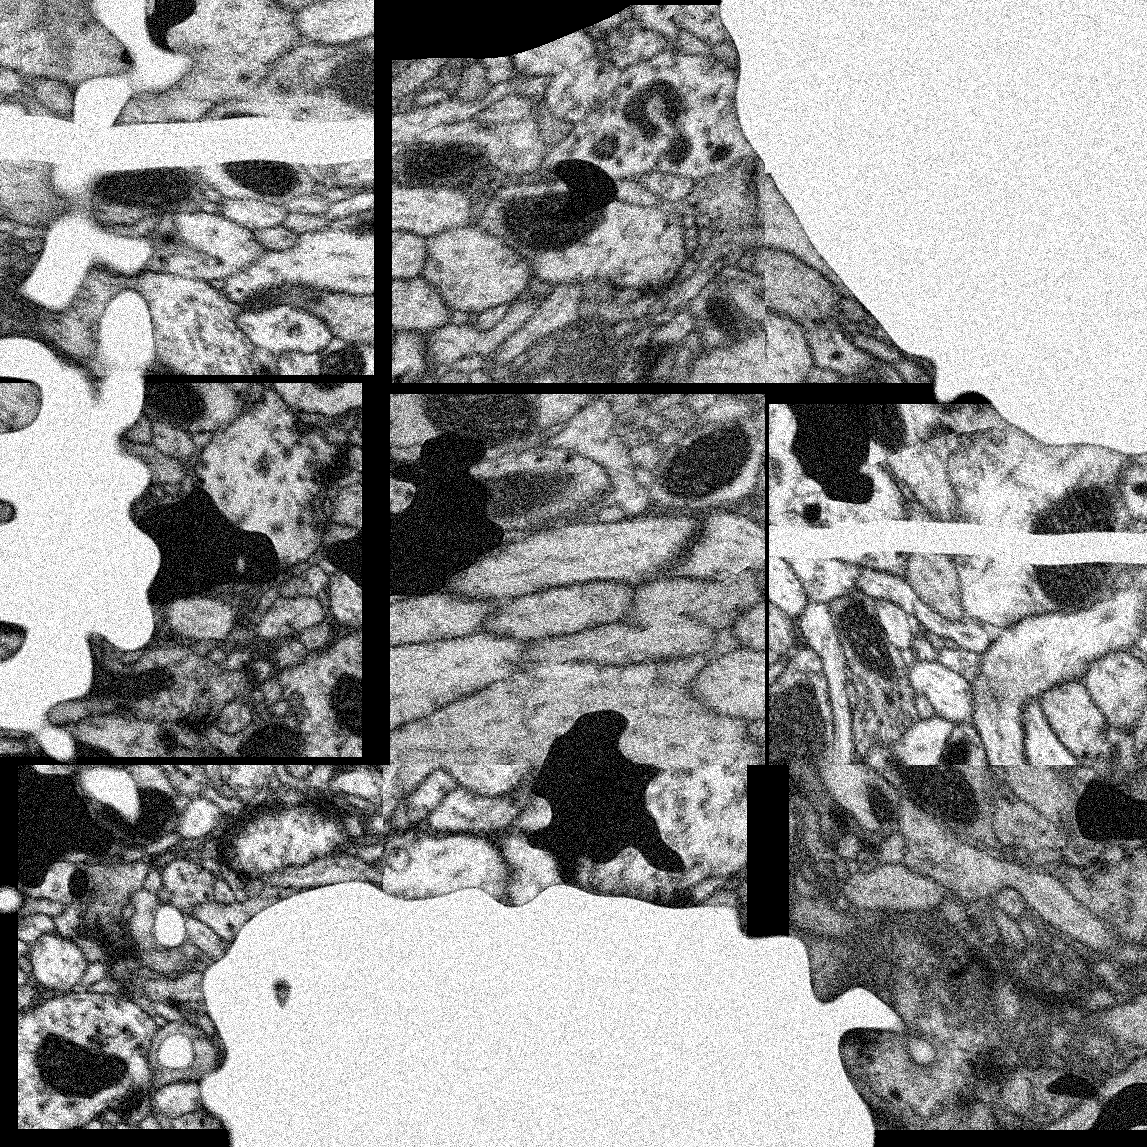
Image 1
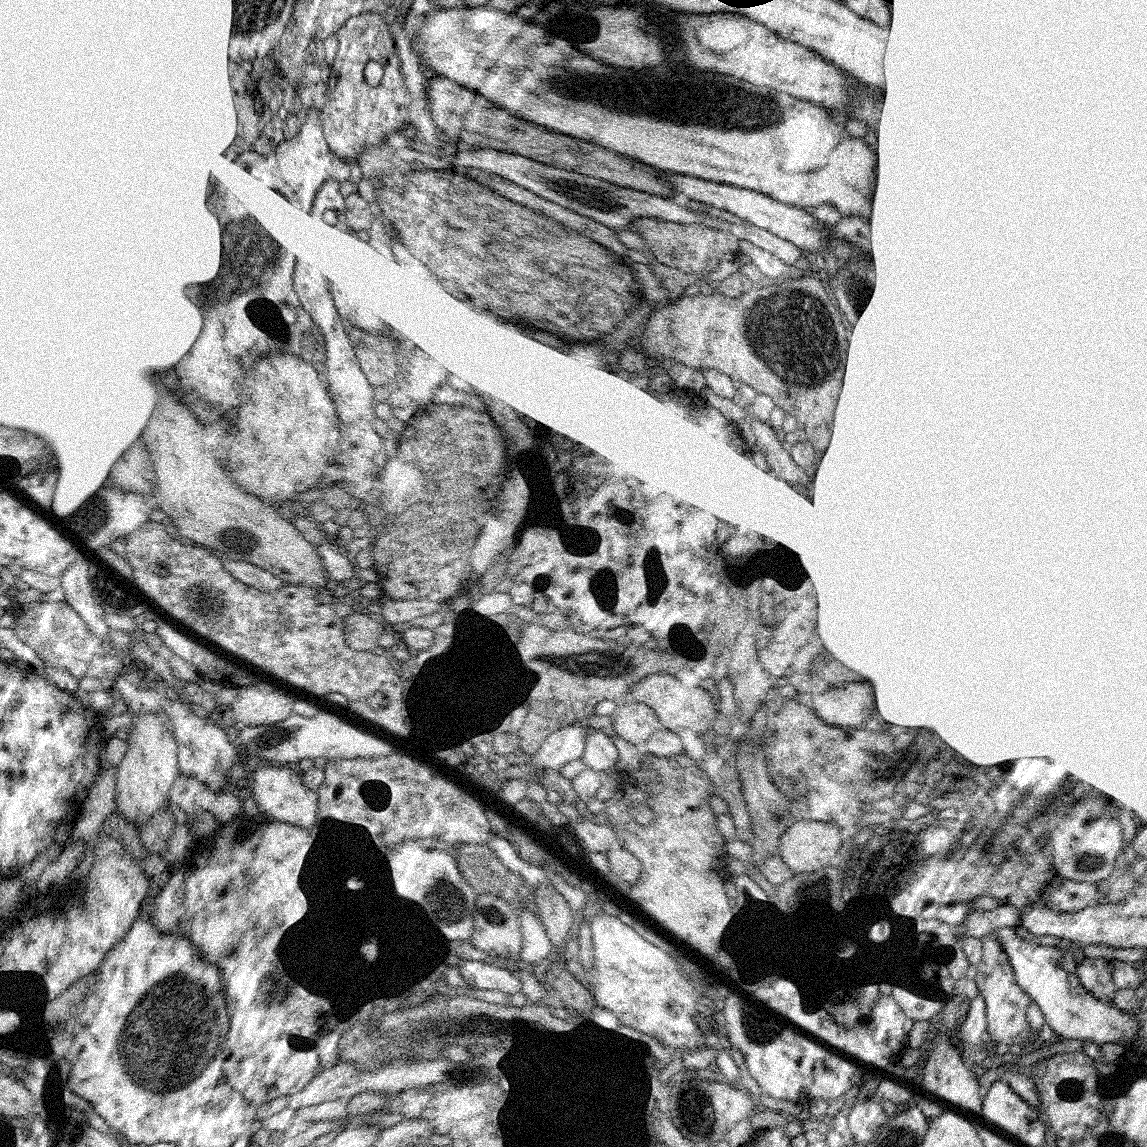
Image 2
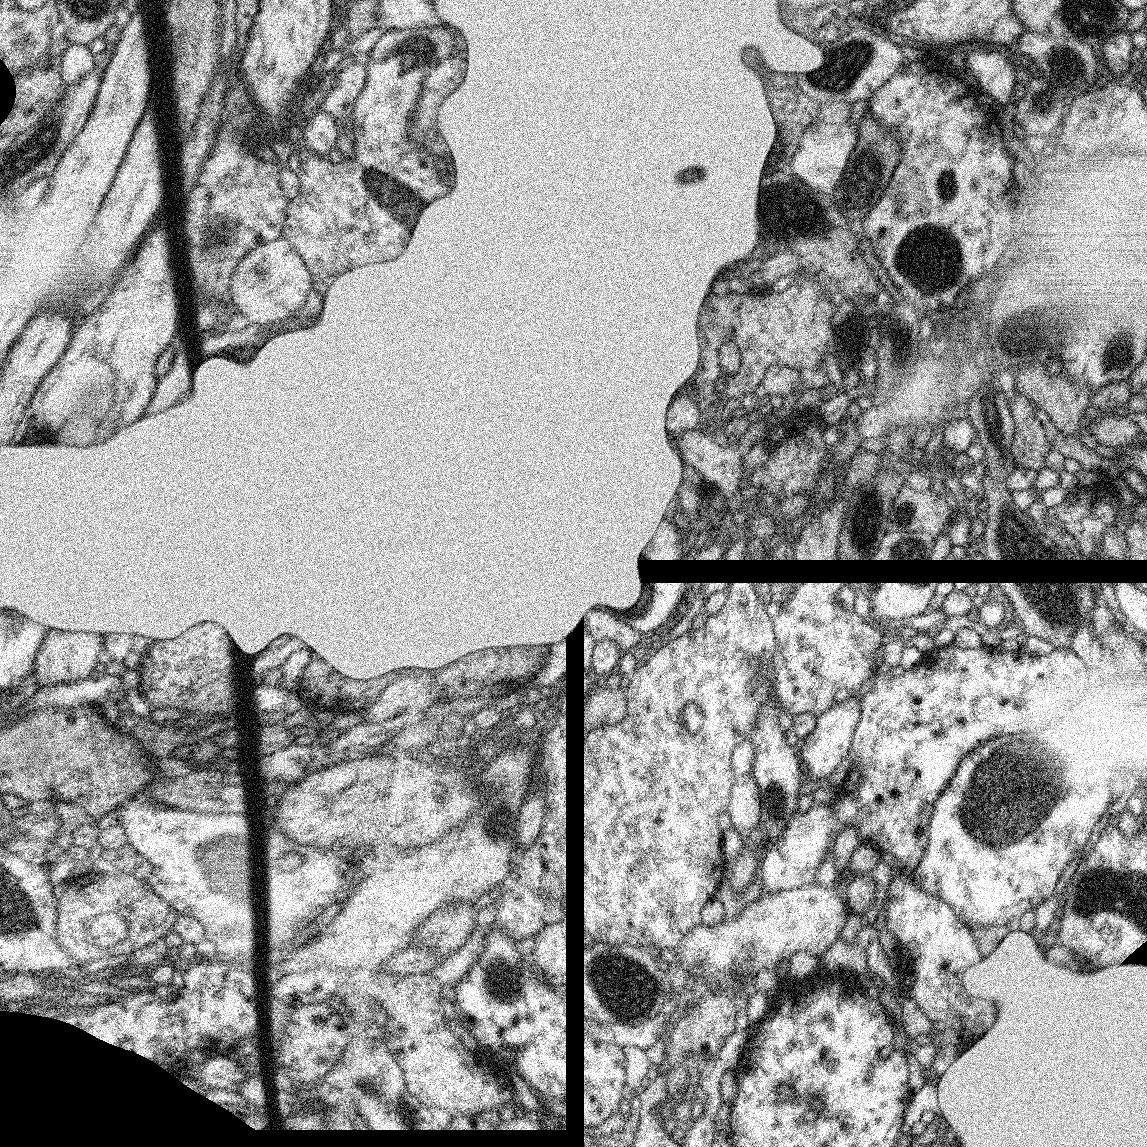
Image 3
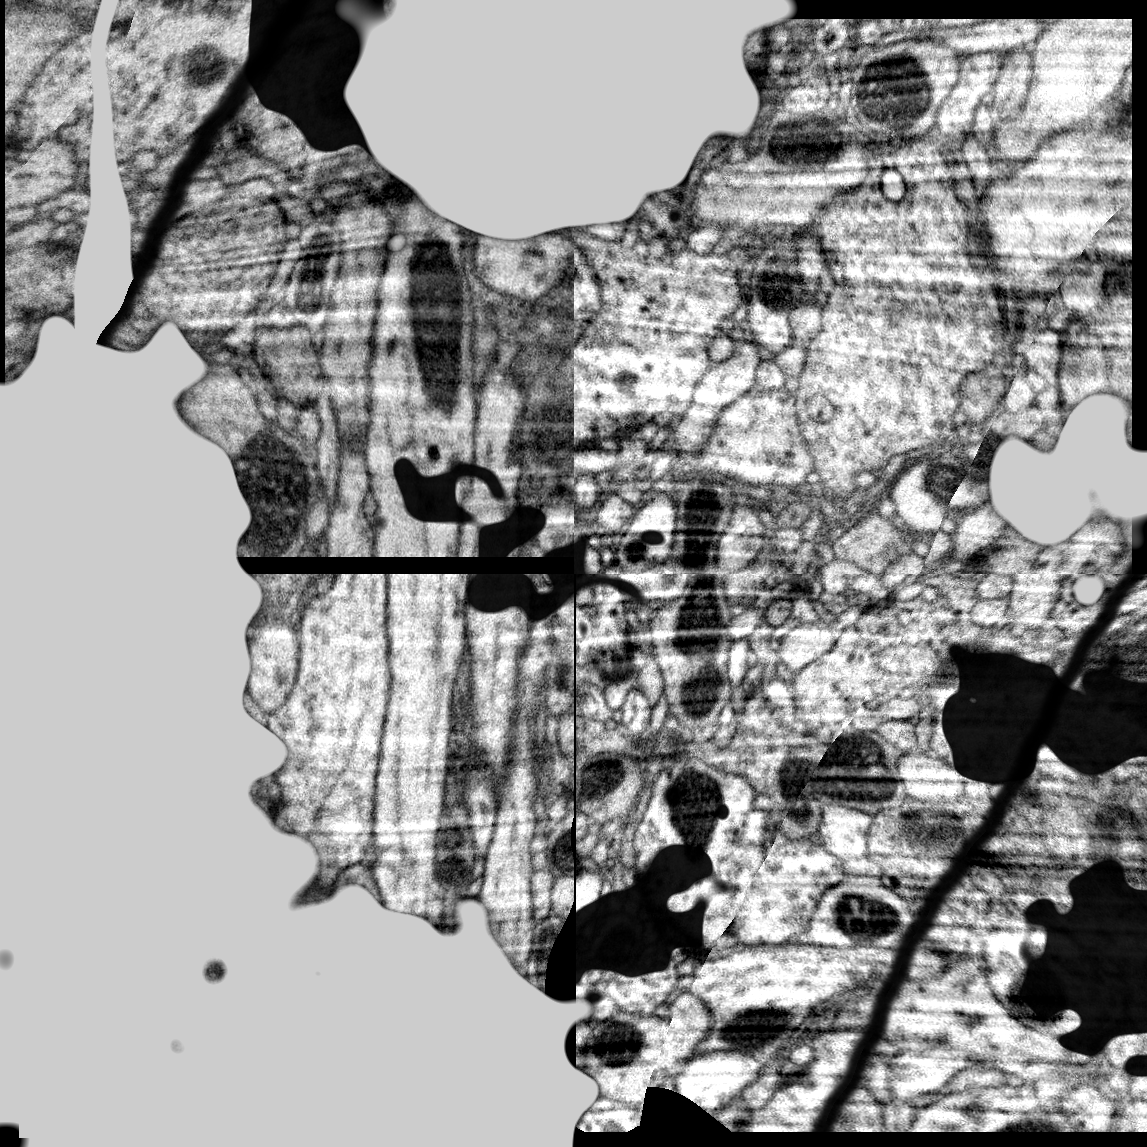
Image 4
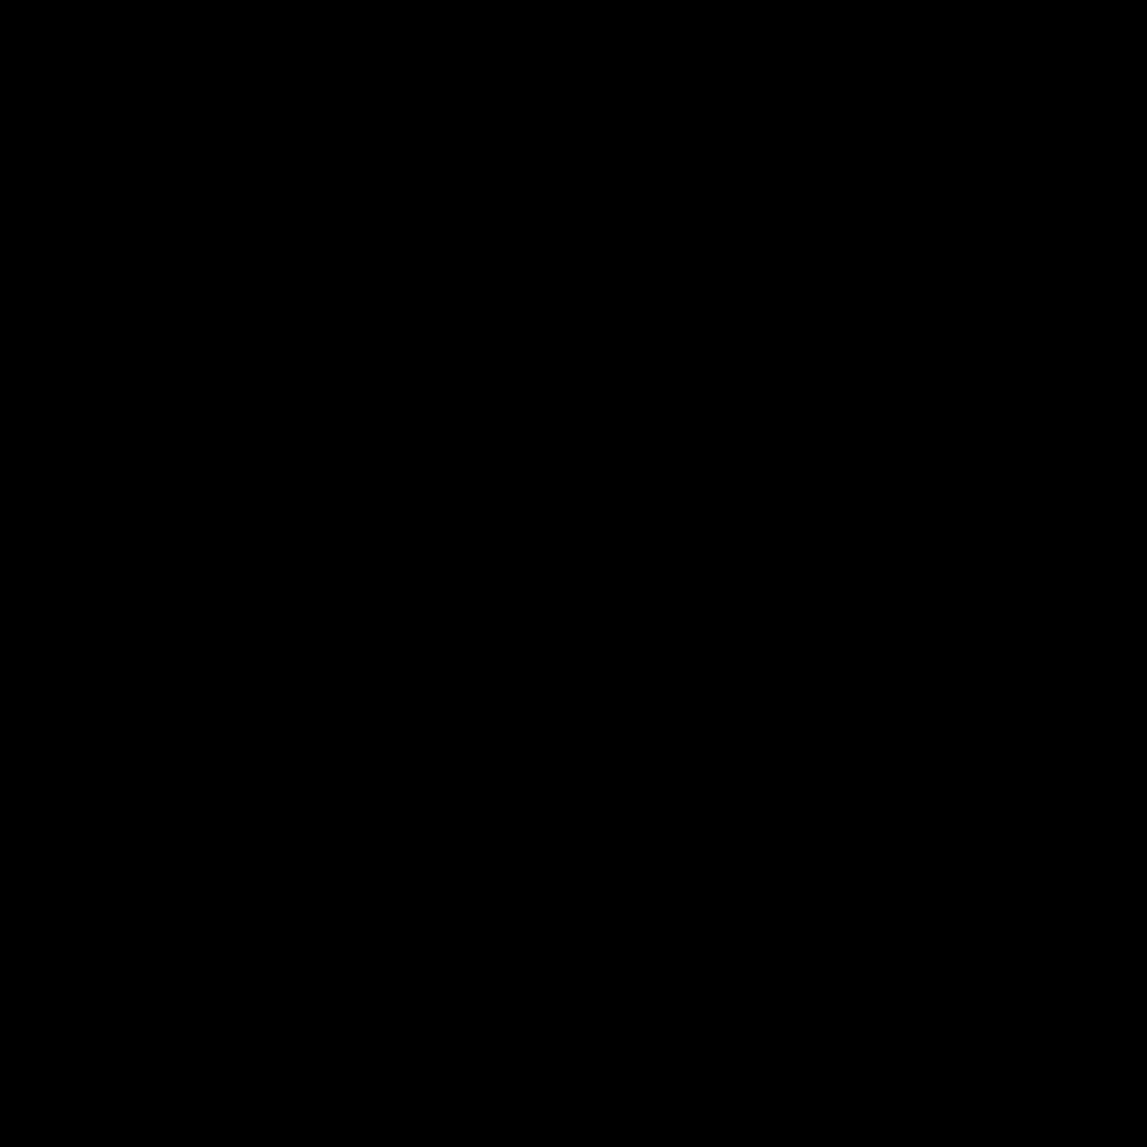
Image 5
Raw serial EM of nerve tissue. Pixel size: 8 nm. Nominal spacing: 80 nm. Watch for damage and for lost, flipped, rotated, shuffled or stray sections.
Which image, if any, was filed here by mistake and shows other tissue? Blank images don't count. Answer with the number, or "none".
1

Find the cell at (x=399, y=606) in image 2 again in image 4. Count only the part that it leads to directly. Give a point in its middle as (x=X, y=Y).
(x=1041, y=358)

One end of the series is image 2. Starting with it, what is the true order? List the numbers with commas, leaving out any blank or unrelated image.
2, 3, 4

